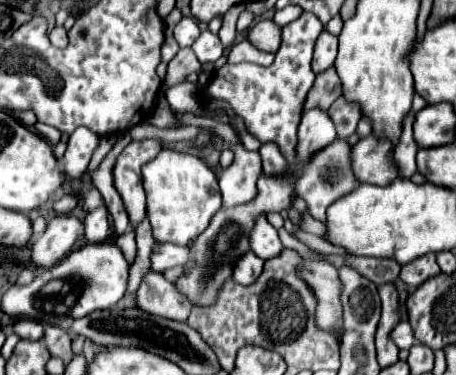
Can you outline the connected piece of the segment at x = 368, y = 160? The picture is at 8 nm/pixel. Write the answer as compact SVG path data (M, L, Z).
M374 136L362 138L350 148L350 162L358 182L386 186L398 176L392 146L384 140L376 140Z

